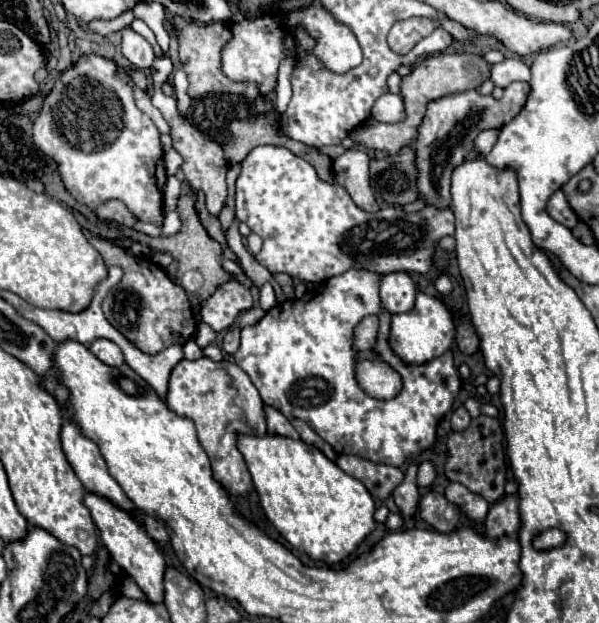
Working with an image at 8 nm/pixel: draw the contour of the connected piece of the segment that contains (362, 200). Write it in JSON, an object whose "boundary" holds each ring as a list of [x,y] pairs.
{"boundary":[[[350,148],[332,162],[334,180],[350,194],[354,204],[366,212],[378,212],[380,206],[370,188],[368,154],[360,148]]]}

